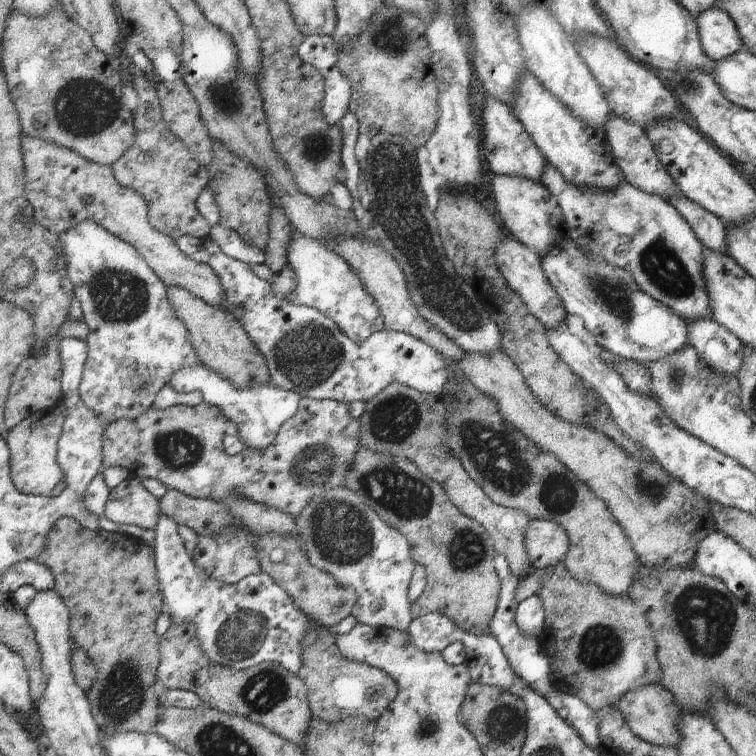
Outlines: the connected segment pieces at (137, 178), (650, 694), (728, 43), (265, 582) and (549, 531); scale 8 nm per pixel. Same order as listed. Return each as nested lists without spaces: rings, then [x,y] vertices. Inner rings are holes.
[[[135,76],[133,85],[139,100],[133,113],[135,137],[128,150],[111,164],[116,180],[122,186],[133,188],[147,202],[148,222],[158,232],[173,239],[182,235],[208,236],[211,226],[196,206],[199,194],[210,179],[208,168],[197,161],[185,142],[168,128],[156,89],[149,78]]]
[[[661,683],[641,686],[639,689],[624,694],[624,696],[618,700],[616,707],[621,712],[621,715],[624,717],[630,730],[638,738],[655,745],[674,747],[677,750],[677,746],[679,745],[679,731],[677,730],[677,724],[681,717],[680,705],[677,704],[673,694],[669,690],[666,690]]]
[[[710,7],[694,19],[703,51],[710,59],[717,61],[745,50],[740,33],[726,11]]]
[[[161,512],[153,530],[155,539],[152,547],[155,550],[155,565],[164,601],[164,612],[168,613],[176,624],[193,623],[196,625],[201,649],[214,664],[244,670],[264,661],[277,662],[296,675],[303,661],[301,646],[303,638],[311,628],[316,629],[321,626],[319,622],[298,610],[285,588],[277,585],[272,577],[263,571],[248,575],[233,585],[227,585],[205,576],[203,570],[192,560],[185,549],[177,528],[177,522]]]
[[[529,519],[524,533],[524,546],[535,570],[550,569],[565,557],[569,538],[567,532],[555,522]]]

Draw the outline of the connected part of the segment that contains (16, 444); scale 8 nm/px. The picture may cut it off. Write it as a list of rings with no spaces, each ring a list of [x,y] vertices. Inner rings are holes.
[[[60,400],[51,409],[42,409],[31,414],[4,434],[11,452],[11,479],[21,493],[52,497],[56,485],[63,480],[62,469],[57,463],[57,442],[66,413],[65,403]]]

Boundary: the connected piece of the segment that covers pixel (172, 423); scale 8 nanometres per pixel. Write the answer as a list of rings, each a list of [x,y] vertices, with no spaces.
[[[302,397],[297,411],[280,427],[274,442],[265,449],[246,447],[237,454],[226,454],[223,438],[226,418],[217,406],[202,402],[195,407],[174,405],[167,409],[150,407],[135,419],[120,419],[110,423],[103,434],[103,464],[108,467],[122,467],[134,472],[138,478],[161,482],[169,489],[176,489],[197,499],[222,501],[227,495],[235,495],[260,503],[268,508],[295,517],[309,504],[312,497],[324,491],[344,486],[345,472],[359,449],[360,421],[352,418],[346,403],[332,399],[311,399]]]

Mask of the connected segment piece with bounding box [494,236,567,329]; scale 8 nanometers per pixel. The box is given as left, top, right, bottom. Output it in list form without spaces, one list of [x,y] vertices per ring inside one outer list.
[[[504,236],[495,246],[495,263],[500,274],[506,279],[508,288],[512,289],[523,300],[528,310],[545,326],[553,329],[565,322],[566,311],[554,287],[542,270],[541,256],[519,240]]]

